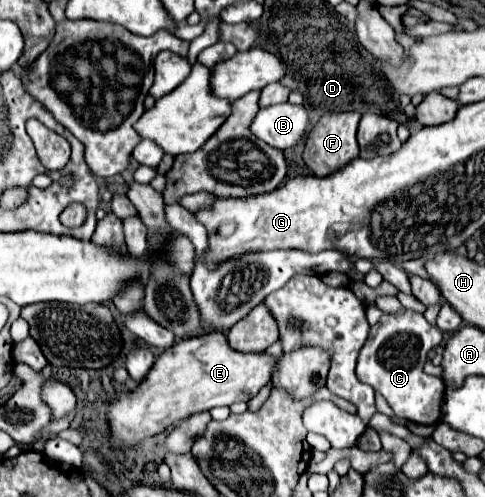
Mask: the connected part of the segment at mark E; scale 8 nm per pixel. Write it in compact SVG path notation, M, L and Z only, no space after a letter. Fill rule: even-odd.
M206 333L200 337L184 339L166 349L146 381L134 391L116 397L108 411L112 437L120 447L130 447L144 437L164 431L168 425L176 425L190 413L210 411L212 407L232 405L236 401L250 401L264 385L270 383L278 357L268 353L242 353L230 347L224 333Z

